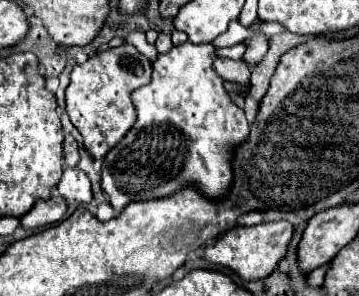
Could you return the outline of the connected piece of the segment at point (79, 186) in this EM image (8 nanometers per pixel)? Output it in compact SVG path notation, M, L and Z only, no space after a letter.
M65 169L63 177L57 185L59 193L67 201L79 201L79 203L89 203L91 201L91 183L89 177L81 169Z

